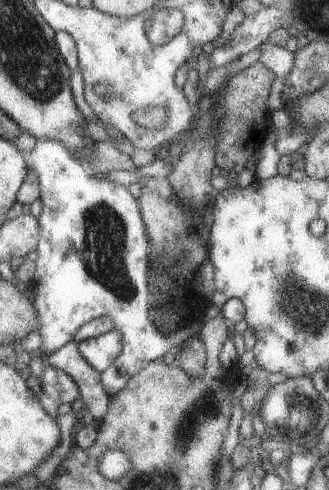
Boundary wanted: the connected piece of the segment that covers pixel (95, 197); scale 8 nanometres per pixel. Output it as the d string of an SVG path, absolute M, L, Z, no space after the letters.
M57 140L36 141L34 148L27 154L27 161L29 170L35 170L39 176L40 197L44 204L39 217L42 239L36 248L37 266L33 282L30 282L32 302L35 304L35 312L39 312L37 337L41 344L37 347L45 353L52 353L73 341L84 324L101 316L111 316L115 328L123 334L121 354L101 373L101 384L111 397L123 390L151 362L169 358L177 346L181 346L190 337L199 336L202 326L217 318L221 314L221 308L209 302L205 316L201 316L195 324L177 330L177 334L165 336L153 319L149 233L142 219L141 205L135 196L126 186L91 176L91 168L71 156L67 146Z

